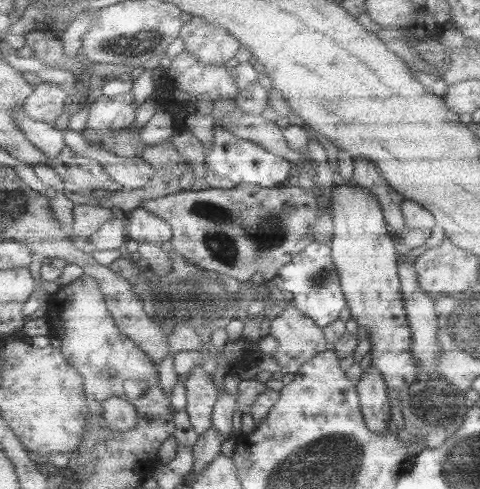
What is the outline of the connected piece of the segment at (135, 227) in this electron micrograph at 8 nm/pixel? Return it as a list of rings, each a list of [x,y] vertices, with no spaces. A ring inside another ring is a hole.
[[[137,209],[133,213],[127,213],[129,217],[129,239],[139,241],[139,243],[167,243],[173,241],[173,227],[161,219],[159,215],[153,215],[147,209]]]

